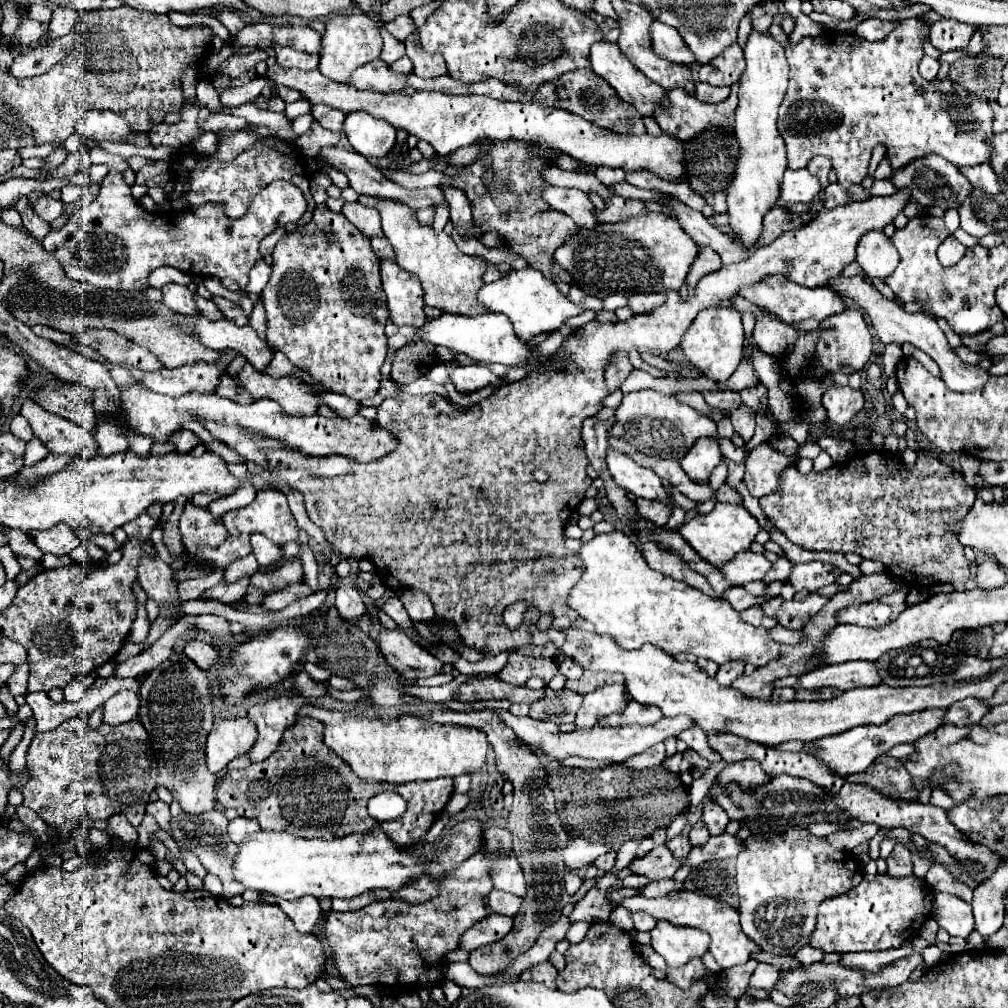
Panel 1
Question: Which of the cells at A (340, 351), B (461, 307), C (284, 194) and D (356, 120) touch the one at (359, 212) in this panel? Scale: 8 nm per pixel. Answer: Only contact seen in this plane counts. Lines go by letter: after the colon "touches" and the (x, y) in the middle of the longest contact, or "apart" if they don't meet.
A: touches (354, 225)
B: touches (377, 211)
C: apart
D: apart

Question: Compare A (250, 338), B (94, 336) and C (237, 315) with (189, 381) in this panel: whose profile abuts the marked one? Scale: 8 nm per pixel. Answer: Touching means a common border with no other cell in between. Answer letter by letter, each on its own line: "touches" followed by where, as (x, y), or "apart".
A: touches (231, 351)
B: touches (144, 370)
C: apart

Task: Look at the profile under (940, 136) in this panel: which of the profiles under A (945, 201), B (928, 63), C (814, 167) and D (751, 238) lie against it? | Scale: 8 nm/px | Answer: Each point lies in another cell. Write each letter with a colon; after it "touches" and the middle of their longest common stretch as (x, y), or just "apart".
A: touches (940, 156)
B: touches (920, 73)
C: touches (821, 155)
D: touches (780, 105)

